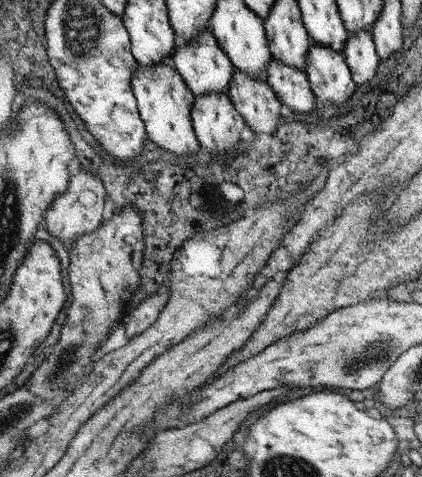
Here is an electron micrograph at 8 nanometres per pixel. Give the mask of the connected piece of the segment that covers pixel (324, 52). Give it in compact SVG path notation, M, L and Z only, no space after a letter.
M312 46L306 60L306 78L310 80L310 88L314 90L316 104L344 104L354 92L352 72L348 72L348 64L342 52L324 46Z

